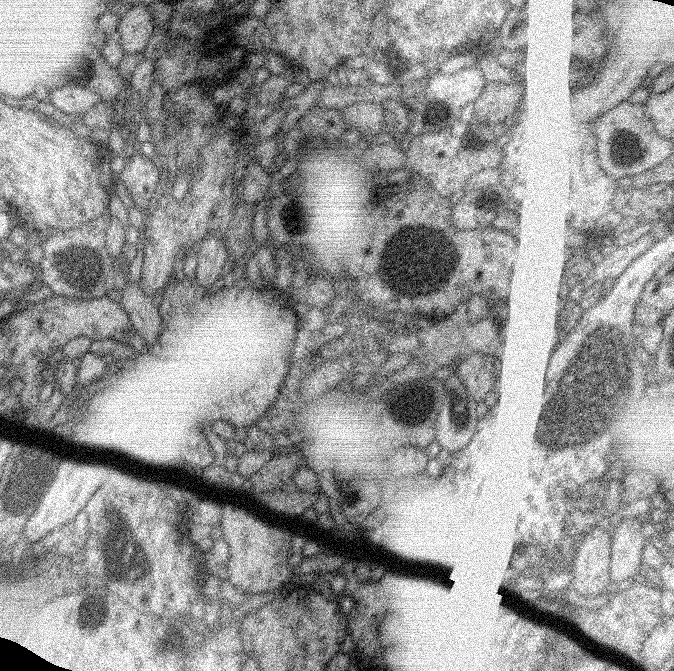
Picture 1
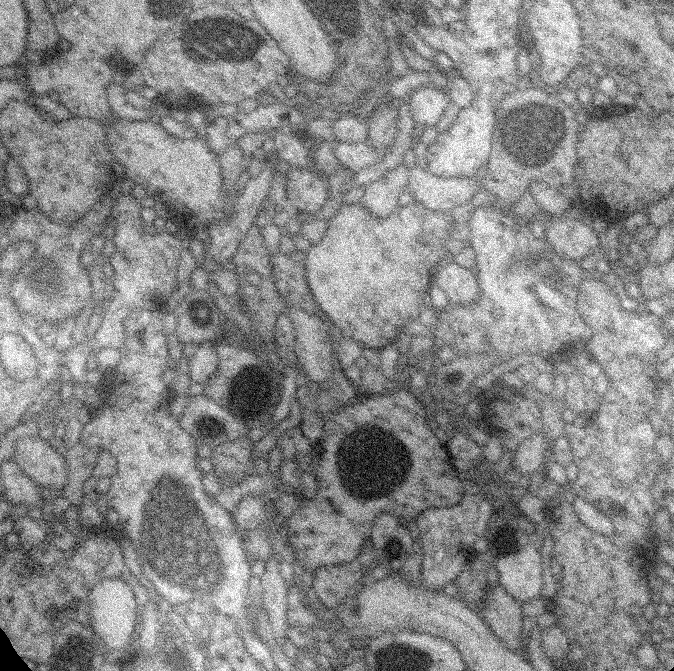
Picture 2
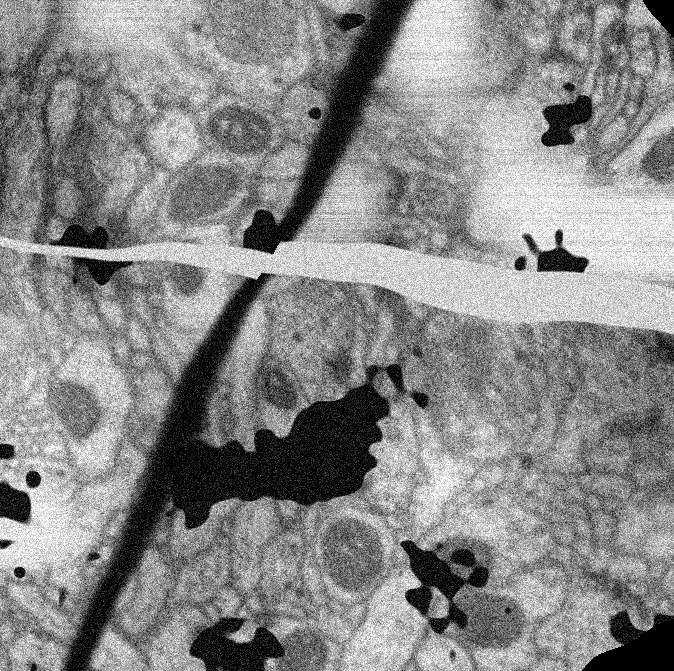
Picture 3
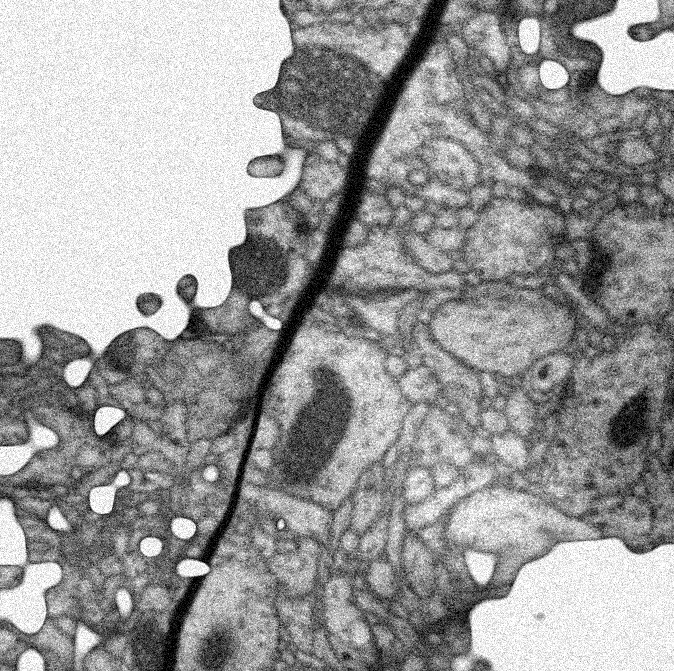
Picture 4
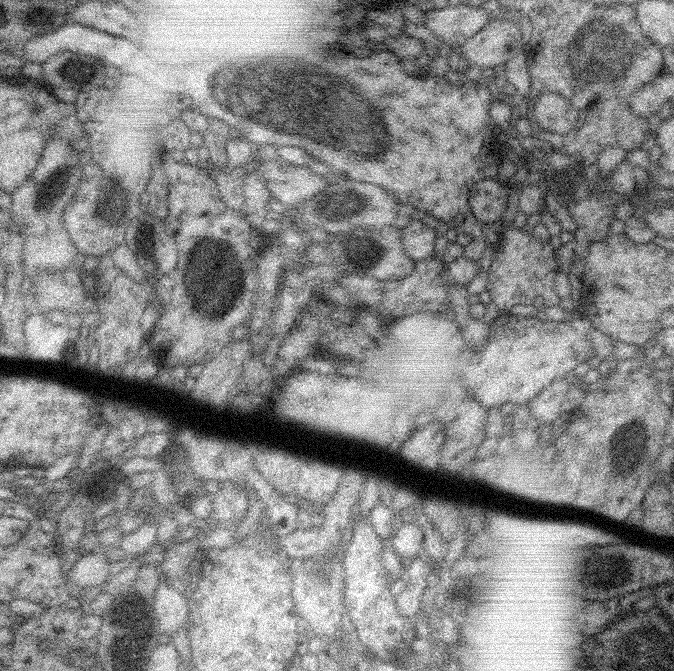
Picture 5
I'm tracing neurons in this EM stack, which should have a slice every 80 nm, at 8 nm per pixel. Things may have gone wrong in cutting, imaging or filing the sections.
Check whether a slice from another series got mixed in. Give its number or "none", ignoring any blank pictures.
3

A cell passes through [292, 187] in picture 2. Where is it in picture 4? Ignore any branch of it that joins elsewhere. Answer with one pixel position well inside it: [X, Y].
[418, 384]

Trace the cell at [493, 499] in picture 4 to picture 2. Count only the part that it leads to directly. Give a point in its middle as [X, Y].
[298, 30]

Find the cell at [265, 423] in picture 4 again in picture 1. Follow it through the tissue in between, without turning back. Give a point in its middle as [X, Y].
[209, 258]

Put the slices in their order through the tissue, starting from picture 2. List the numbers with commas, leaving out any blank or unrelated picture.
2, 1, 5, 4

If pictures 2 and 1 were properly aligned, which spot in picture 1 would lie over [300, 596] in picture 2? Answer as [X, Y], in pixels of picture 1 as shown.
[585, 256]

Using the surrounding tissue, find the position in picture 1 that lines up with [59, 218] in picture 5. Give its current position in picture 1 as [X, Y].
[591, 131]

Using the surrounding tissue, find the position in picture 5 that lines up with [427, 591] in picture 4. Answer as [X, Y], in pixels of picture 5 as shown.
[450, 550]

